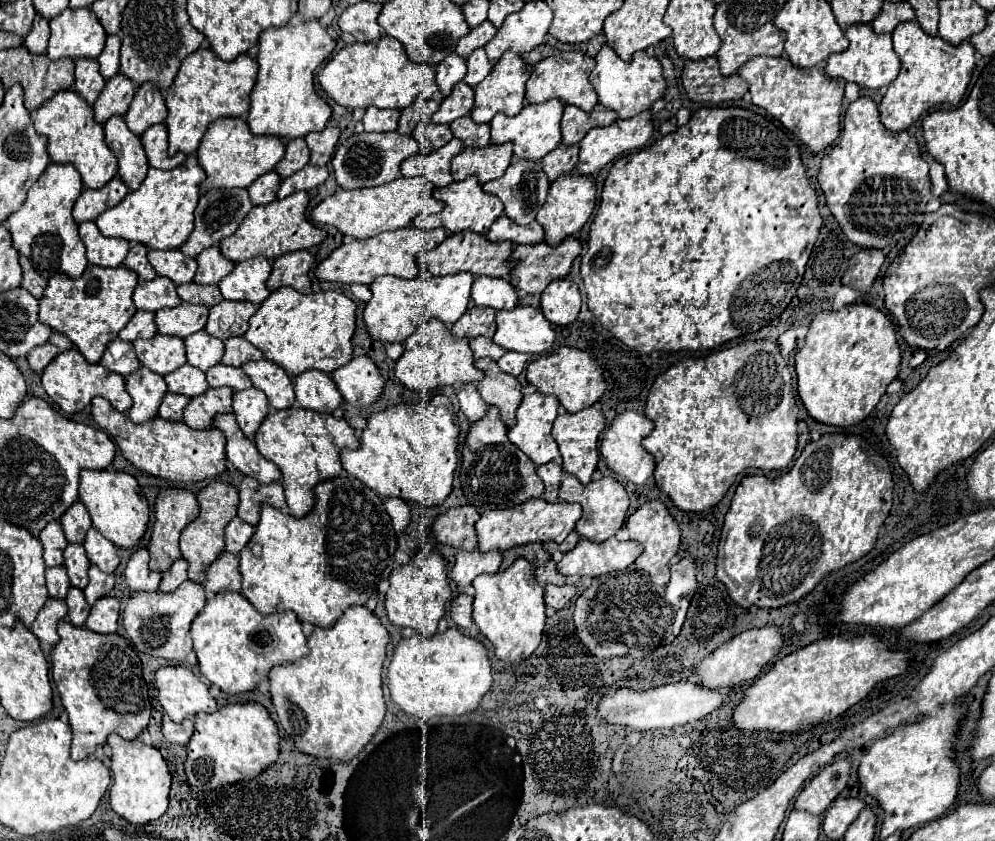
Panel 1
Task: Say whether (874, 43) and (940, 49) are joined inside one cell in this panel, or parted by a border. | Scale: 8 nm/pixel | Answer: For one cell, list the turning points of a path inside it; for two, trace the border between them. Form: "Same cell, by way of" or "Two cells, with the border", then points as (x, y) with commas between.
Two cells, with the border (884, 89), (889, 87), (889, 84), (899, 75), (901, 67), (899, 57), (892, 45), (891, 33)

